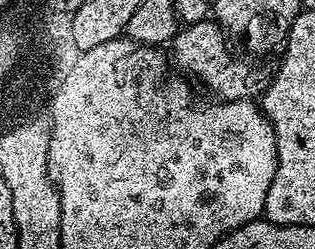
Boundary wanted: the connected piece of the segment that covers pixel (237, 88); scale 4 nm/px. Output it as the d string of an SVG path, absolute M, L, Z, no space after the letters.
M209 19L202 23L185 25L177 32L170 42L172 57L176 65L189 78L200 77L200 81L212 93L217 93L220 101L244 101L259 98L272 81L273 66L268 66L267 60L260 59L257 65L248 61L235 61L228 54L229 38L215 20Z

